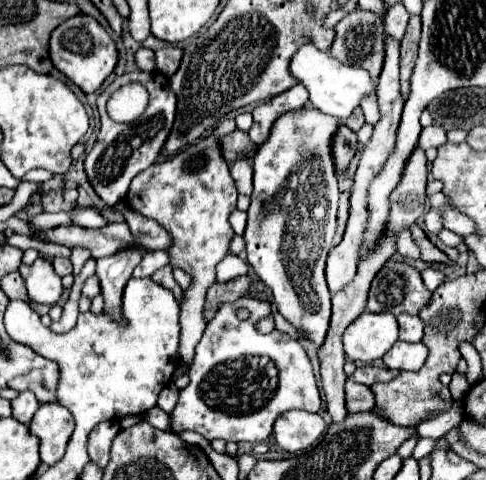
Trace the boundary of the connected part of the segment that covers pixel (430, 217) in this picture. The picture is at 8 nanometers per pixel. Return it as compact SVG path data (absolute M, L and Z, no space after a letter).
M430 209L428 213L425 214L424 223L426 229L431 233L438 235L442 231L442 216L440 212L435 209Z

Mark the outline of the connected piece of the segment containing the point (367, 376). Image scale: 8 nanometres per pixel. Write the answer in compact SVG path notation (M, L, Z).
M363 366L357 368L349 378L355 382L361 382L365 386L373 386L375 382L389 382L391 378L395 378L399 372L397 370L389 370L389 368L375 368L375 366Z

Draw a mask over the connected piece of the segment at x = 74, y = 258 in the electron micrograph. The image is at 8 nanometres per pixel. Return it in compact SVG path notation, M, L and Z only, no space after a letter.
M75 246L75 248L71 248L71 262L73 262L73 266L75 266L75 272L73 274L77 274L79 270L81 270L81 266L85 264L85 260L91 256L91 252L87 250L87 248L81 248L81 246Z

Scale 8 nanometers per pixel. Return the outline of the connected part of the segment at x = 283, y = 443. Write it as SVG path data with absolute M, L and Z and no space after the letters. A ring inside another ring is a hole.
M287 410L275 420L273 438L287 452L299 452L319 444L325 432L325 422L319 414L303 410Z

